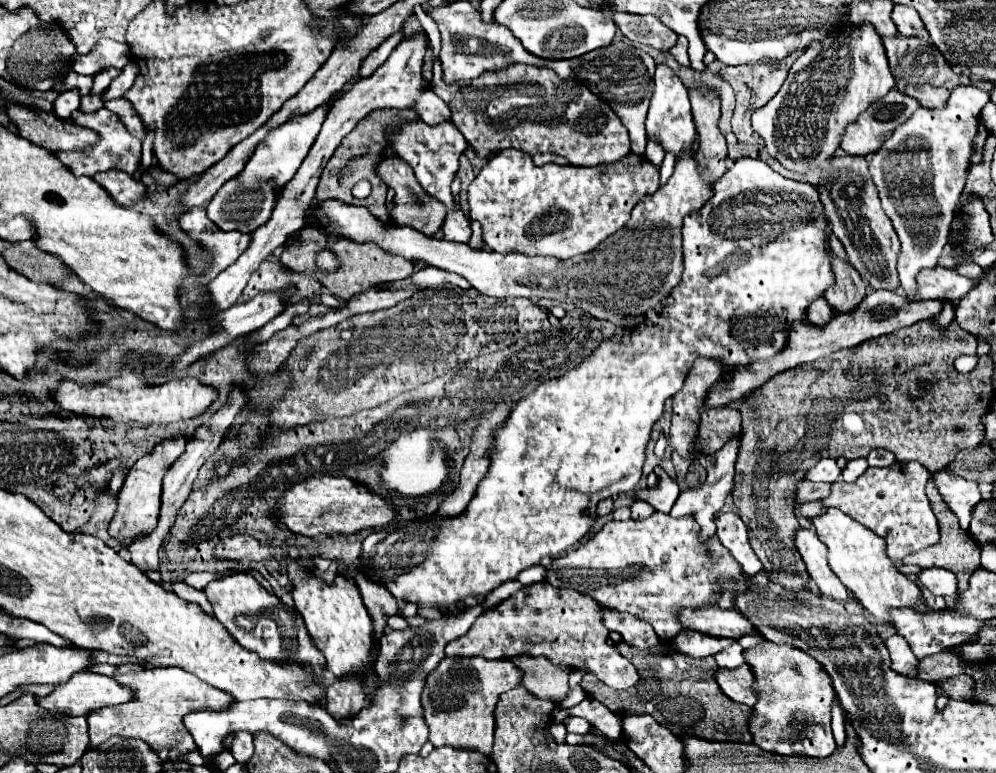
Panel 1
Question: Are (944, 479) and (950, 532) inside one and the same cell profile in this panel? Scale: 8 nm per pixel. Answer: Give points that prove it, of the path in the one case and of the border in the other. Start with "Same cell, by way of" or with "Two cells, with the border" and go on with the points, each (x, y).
Two cells, with the border (930, 480), (937, 486), (938, 492), (941, 494), (943, 501), (948, 505), (948, 508), (954, 513), (954, 516), (957, 516), (961, 529), (969, 532)

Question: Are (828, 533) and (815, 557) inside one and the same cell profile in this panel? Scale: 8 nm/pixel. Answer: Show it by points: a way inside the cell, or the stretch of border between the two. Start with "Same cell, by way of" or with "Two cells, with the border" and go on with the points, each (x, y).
Two cells, with the border (812, 528), (817, 532), (819, 539), (826, 545), (830, 568), (851, 595)

